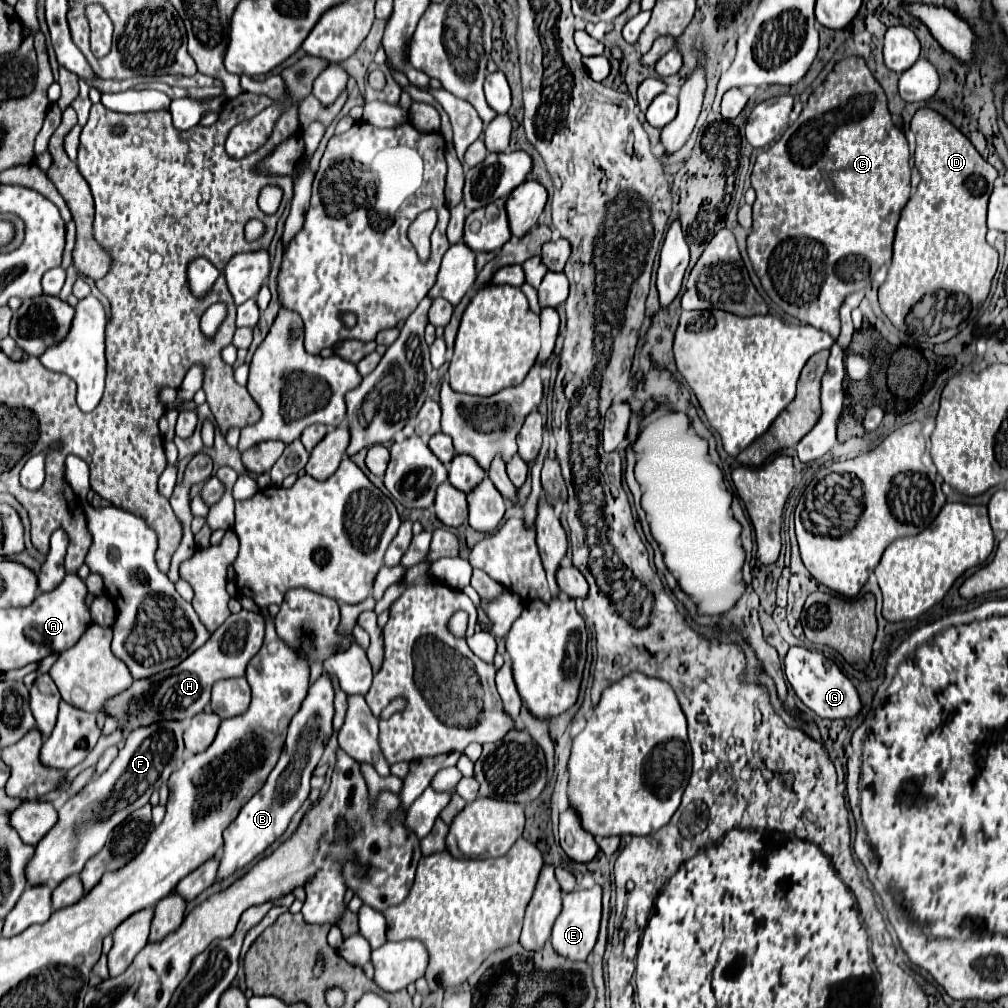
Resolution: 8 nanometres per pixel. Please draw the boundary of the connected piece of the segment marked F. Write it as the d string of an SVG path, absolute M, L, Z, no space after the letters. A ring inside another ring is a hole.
M161 722L133 730L109 770L89 782L79 794L61 806L57 824L39 840L33 858L25 866L27 886L47 884L55 888L65 878L79 874L85 862L103 848L109 832L119 826L133 810L147 804L151 792L159 790L171 772L181 766L183 750L181 722Z

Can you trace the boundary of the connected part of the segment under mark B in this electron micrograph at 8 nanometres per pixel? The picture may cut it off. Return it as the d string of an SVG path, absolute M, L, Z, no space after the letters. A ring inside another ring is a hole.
M323 672L309 688L307 698L301 704L301 710L293 716L285 740L285 748L281 752L281 758L277 766L271 770L267 782L259 792L253 794L253 798L241 808L239 816L229 824L225 830L225 846L221 850L221 864L217 872L217 880L231 876L237 868L247 866L253 858L261 856L267 846L271 846L289 826L293 814L301 808L305 798L309 796L309 780L313 776L313 770L317 768L325 742L333 736L333 706L335 688L333 680L327 672Z

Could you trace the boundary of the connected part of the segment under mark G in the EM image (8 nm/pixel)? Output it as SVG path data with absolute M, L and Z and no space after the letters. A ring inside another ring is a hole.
M803 646L789 648L785 656L785 676L795 690L795 694L801 698L801 702L811 708L821 718L851 718L861 710L861 702L857 696L855 686L851 680L841 674L837 664L831 658L825 658L821 652L811 652Z

